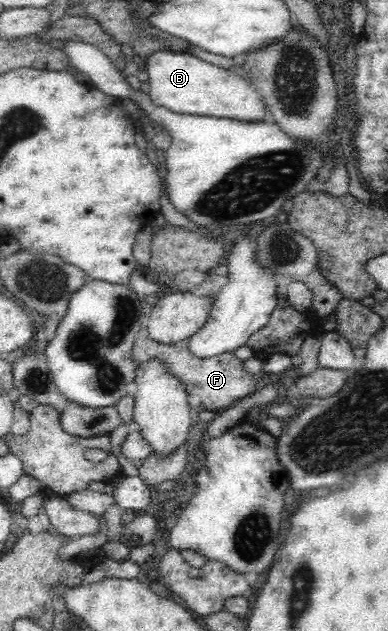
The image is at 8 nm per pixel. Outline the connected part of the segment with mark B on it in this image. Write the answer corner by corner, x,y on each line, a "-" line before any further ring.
155,51
143,57
151,87
152,102
176,114
203,115
235,119
238,122
262,122
264,102
241,73
215,67
190,54

